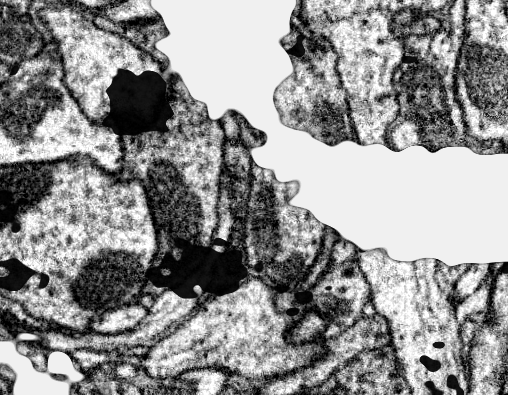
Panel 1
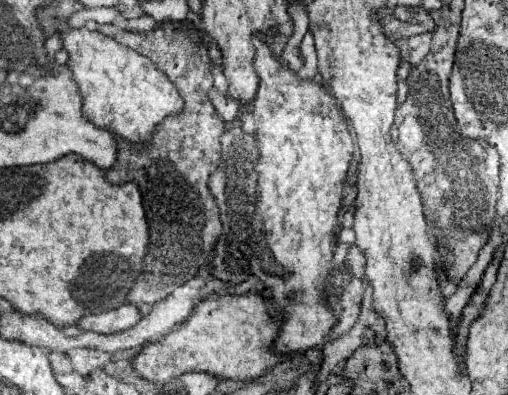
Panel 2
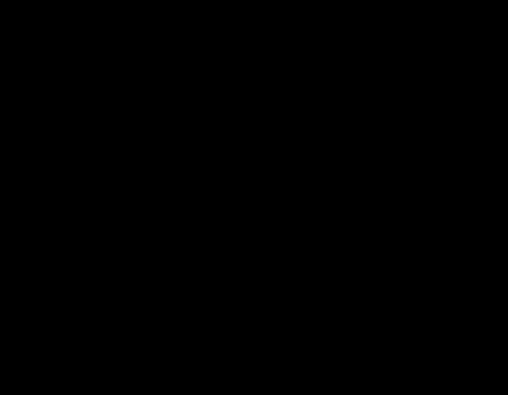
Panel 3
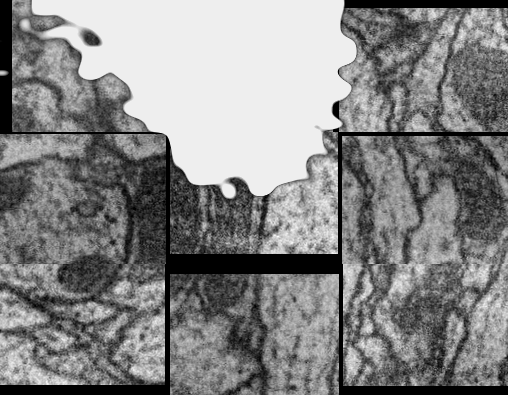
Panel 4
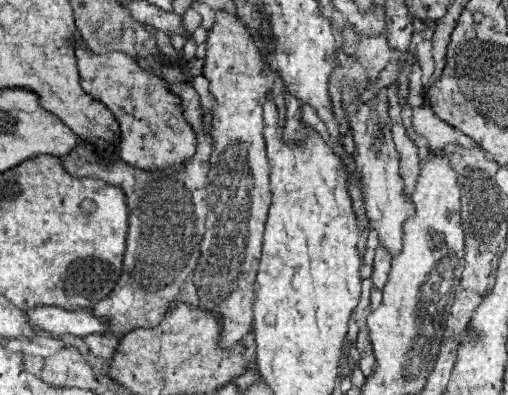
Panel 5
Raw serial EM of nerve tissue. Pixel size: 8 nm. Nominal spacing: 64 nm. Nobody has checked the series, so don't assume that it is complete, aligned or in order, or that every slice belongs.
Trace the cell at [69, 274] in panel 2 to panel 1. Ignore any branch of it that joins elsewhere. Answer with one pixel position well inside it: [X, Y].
[68, 241]

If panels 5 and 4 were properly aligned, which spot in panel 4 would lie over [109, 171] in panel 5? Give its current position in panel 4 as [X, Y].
[105, 173]

